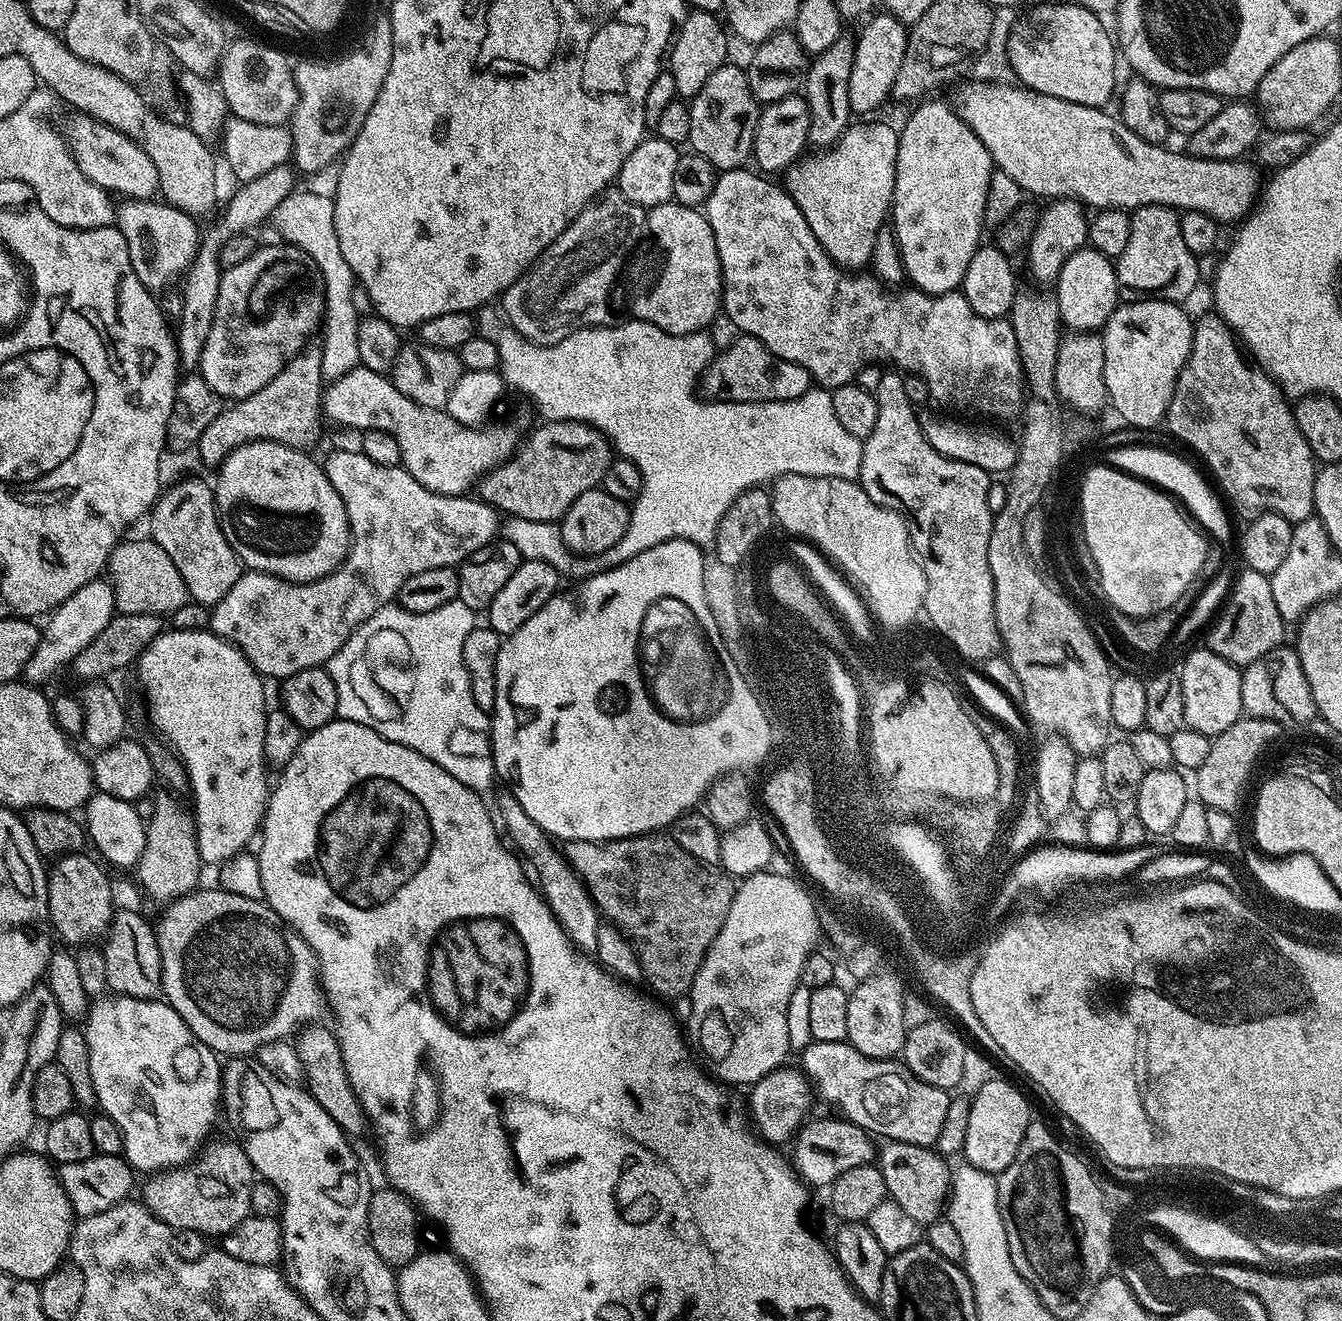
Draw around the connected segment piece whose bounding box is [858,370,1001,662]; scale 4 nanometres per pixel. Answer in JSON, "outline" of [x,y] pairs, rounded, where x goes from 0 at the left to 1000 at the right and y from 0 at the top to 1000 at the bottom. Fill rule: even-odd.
{"outline":[[[668,280],[662,281],[656,284],[651,298],[654,304],[654,317],[651,319],[651,326],[648,326],[642,335],[644,340],[639,366],[653,382],[667,385],[672,388],[677,394],[677,407],[680,408],[680,418],[683,422],[686,419],[692,421],[692,431],[689,434],[693,436],[693,439],[690,439],[690,445],[693,445],[694,450],[690,450],[690,453],[696,454],[689,454],[687,462],[693,462],[693,466],[690,467],[691,472],[694,472],[704,481],[703,484],[721,499],[720,500],[737,500],[743,496],[746,490],[745,478],[741,465],[741,442],[736,425],[741,388],[738,383],[735,383],[735,374],[741,366],[740,361],[727,351],[709,348],[693,338],[691,330],[686,325],[686,316],[680,313],[682,312],[681,307],[678,301],[675,301],[674,285]]]}

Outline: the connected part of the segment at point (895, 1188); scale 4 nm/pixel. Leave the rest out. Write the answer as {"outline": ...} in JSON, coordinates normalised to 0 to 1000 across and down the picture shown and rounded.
{"outline":[[[662,863],[658,867],[659,869],[654,872],[654,883],[657,892],[660,895],[662,906],[681,922],[686,928],[691,928],[701,923],[704,920],[706,906],[709,898],[709,887],[706,884],[707,879],[694,868],[688,869],[683,866],[673,866],[668,863]]]}

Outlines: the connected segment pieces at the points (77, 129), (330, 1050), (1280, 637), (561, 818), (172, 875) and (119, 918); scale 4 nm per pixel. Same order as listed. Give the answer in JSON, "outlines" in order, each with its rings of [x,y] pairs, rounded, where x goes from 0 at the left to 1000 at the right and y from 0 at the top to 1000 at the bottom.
{"outlines":[[[[59,86],[54,89],[51,94],[51,100],[49,97],[51,111],[54,113],[54,118],[58,123],[58,129],[61,129],[61,132],[64,132],[67,138],[81,147],[97,151],[113,151],[117,148],[119,141],[118,129],[115,129],[115,123],[112,123],[104,109],[70,89]]],[[[233,774],[224,779],[220,785],[219,790],[222,795],[222,801],[227,808],[227,814],[232,830],[252,849],[252,852],[260,861],[265,861],[273,857],[273,846],[264,825],[261,822],[261,816],[258,813],[256,806],[256,795],[250,788],[250,780],[247,777],[240,778],[240,775]]],[[[925,432],[925,435],[918,442],[918,449],[906,469],[906,473],[900,478],[899,489],[905,495],[914,498],[914,501],[922,504],[929,504],[937,501],[943,495],[958,487],[958,471],[949,459],[949,450],[946,447],[945,437],[939,433]]],[[[497,409],[490,413],[484,413],[484,416],[478,416],[472,422],[463,425],[450,433],[444,433],[442,436],[433,438],[427,445],[421,444],[415,447],[414,451],[397,465],[392,468],[383,480],[375,482],[371,492],[370,502],[370,528],[365,540],[367,550],[367,573],[370,581],[370,588],[376,590],[378,599],[381,600],[386,607],[389,607],[389,613],[401,622],[401,625],[409,633],[417,637],[424,636],[463,636],[467,633],[478,633],[489,631],[504,623],[507,618],[516,614],[525,605],[528,597],[537,588],[543,584],[552,583],[562,583],[567,581],[565,573],[571,572],[572,569],[572,548],[569,548],[569,542],[566,542],[563,535],[561,522],[554,521],[547,525],[545,534],[539,536],[539,543],[531,548],[525,548],[520,553],[504,553],[504,548],[493,547],[491,543],[486,540],[486,535],[481,534],[480,523],[475,522],[475,512],[474,512],[474,499],[471,497],[471,490],[474,488],[474,481],[472,477],[472,471],[478,459],[487,449],[500,450],[500,451],[516,451],[517,456],[525,452],[524,431],[525,419],[519,412],[513,409]]],[[[122,601],[116,606],[113,612],[113,621],[110,621],[109,640],[106,650],[100,658],[100,662],[104,665],[107,675],[113,681],[117,681],[119,686],[124,686],[130,681],[135,681],[139,677],[147,674],[150,668],[149,647],[146,637],[146,622],[131,609],[132,603]]],[[[92,687],[86,691],[83,702],[77,714],[79,725],[80,747],[87,754],[96,754],[104,757],[115,757],[121,752],[121,725],[118,719],[115,702],[104,690]]]]}

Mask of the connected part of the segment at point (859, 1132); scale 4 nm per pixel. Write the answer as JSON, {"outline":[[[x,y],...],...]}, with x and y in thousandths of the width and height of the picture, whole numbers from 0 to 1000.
{"outline":[[[603,847],[589,866],[589,880],[592,884],[593,889],[606,900],[616,900],[624,892],[624,889],[630,889],[630,886],[636,886],[636,883],[645,883],[651,878],[651,861],[633,848],[622,847]]]}

